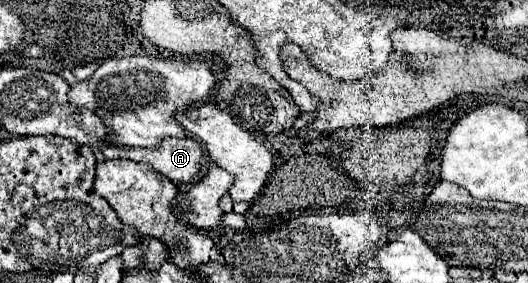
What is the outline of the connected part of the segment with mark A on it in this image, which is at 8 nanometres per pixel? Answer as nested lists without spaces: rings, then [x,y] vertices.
[[[164,138],[158,148],[106,146],[102,148],[102,156],[106,160],[128,158],[134,162],[150,164],[156,172],[164,174],[174,184],[196,180],[206,162],[200,142],[192,138]]]

